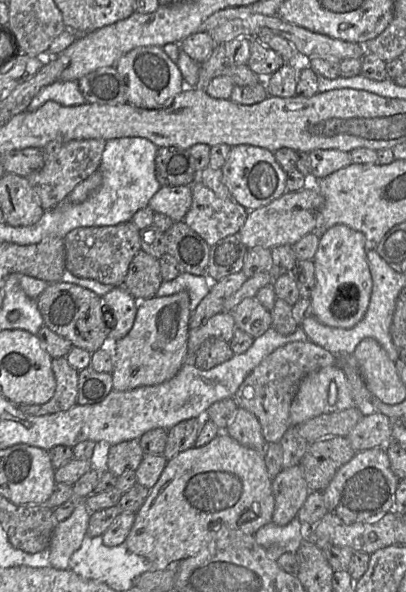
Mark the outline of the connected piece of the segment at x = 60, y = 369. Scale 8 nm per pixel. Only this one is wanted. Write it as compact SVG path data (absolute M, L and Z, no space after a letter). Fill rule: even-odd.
M66 357L53 358L52 370L56 379L56 389L52 398L39 405L18 405L28 415L44 416L65 411L77 404L78 373Z

